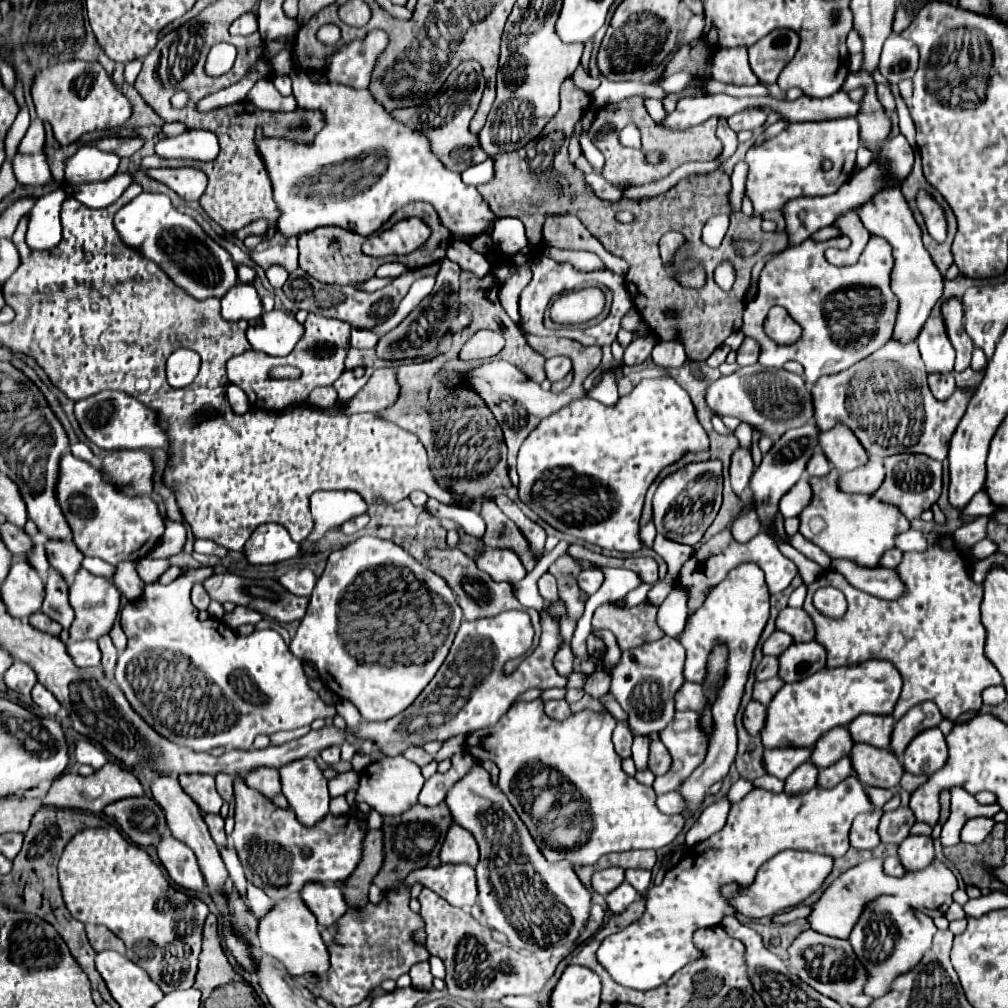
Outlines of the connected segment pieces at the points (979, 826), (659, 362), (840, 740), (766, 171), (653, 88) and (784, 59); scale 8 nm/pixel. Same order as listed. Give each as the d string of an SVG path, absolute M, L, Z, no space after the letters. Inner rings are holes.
M972 818L966 822L966 826L962 828L962 842L968 844L980 844L984 842L984 838L990 834L994 826L992 818Z
M659 341L652 350L652 361L660 368L680 368L686 358L684 346L674 341Z
M838 726L834 730L830 730L830 734L822 736L816 746L814 746L814 754L812 754L812 762L818 768L826 768L834 762L838 762L844 756L850 756L854 746L854 740L848 732L846 726Z
M852 118L834 122L790 124L778 136L754 144L746 154L746 162L750 166L746 180L746 194L754 204L754 212L762 214L766 210L780 210L786 202L800 196L834 194L846 180L852 178L856 170L858 146L860 146L860 130L858 122ZM824 160L832 162L830 170L822 170Z
M604 79L600 86L592 93L591 97L592 103L601 108L636 95L662 99L667 95L667 92L652 83L635 81L614 82Z
M772 30L760 42L748 48L750 68L760 82L772 84L780 76L782 68L794 58L796 50L798 34L794 30Z

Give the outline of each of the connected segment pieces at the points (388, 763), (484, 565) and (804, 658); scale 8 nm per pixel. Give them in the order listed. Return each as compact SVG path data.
M404 756L396 758L382 758L372 762L360 772L360 786L356 792L354 804L368 804L372 810L376 810L380 816L398 816L410 810L418 802L418 794L422 790L424 776L420 774L420 766L406 760Z
M484 546L474 556L474 562L480 570L492 576L496 582L508 582L516 584L526 576L526 568L520 560L520 556L514 550L508 548L488 548Z
M816 640L792 644L780 654L780 658L782 658L782 662L780 662L778 676L784 682L804 680L806 676L810 676L826 666L826 650Z

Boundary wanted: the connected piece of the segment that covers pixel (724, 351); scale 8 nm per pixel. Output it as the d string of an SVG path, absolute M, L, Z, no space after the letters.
M723 344L717 348L706 360L706 364L710 367L716 368L726 360L727 354L731 351L730 347Z

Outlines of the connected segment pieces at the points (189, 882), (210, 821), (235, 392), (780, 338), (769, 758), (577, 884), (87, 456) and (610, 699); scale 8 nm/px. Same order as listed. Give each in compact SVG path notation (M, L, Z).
M164 834L162 840L156 846L158 858L162 866L166 868L168 876L182 888L188 890L204 890L204 878L200 872L200 866L196 862L194 852L180 840L176 840L170 834Z
M204 814L204 822L208 824L210 836L218 846L226 846L226 834L224 834L224 818L220 814Z
M230 384L226 392L228 392L228 394L226 394L226 396L228 396L228 402L230 402L230 406L232 406L232 410L234 410L236 414L244 414L244 412L248 412L250 402L248 402L246 394L242 392L242 388Z
M776 306L774 310L770 310L770 318L766 318L766 334L770 334L770 338L774 338L776 342L790 344L798 340L800 326L780 306Z
M766 748L764 750L764 766L768 774L784 780L788 774L792 774L800 764L808 762L812 754L812 748Z
M480 766L460 778L446 794L452 818L458 826L470 830L480 846L478 904L492 930L502 932L514 950L558 950L572 948L580 930L590 918L592 894L576 876L568 860L548 862L528 828L508 802L508 798L490 782L490 774Z
M77 442L76 444L72 445L70 448L72 454L77 458L85 460L87 462L91 462L94 459L93 452L85 443Z
M607 693L600 699L604 708L617 720L621 722L628 722L628 714L622 710L620 704L614 699L614 697Z

